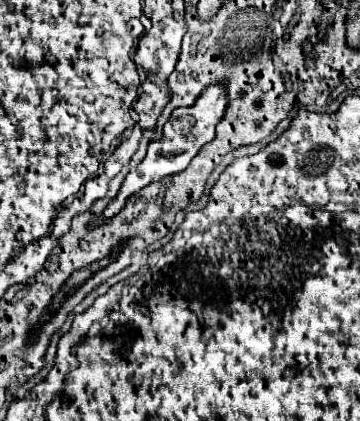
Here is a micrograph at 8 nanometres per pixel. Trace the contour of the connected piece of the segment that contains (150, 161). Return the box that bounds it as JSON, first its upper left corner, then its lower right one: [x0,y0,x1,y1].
[102,85,228,221]

